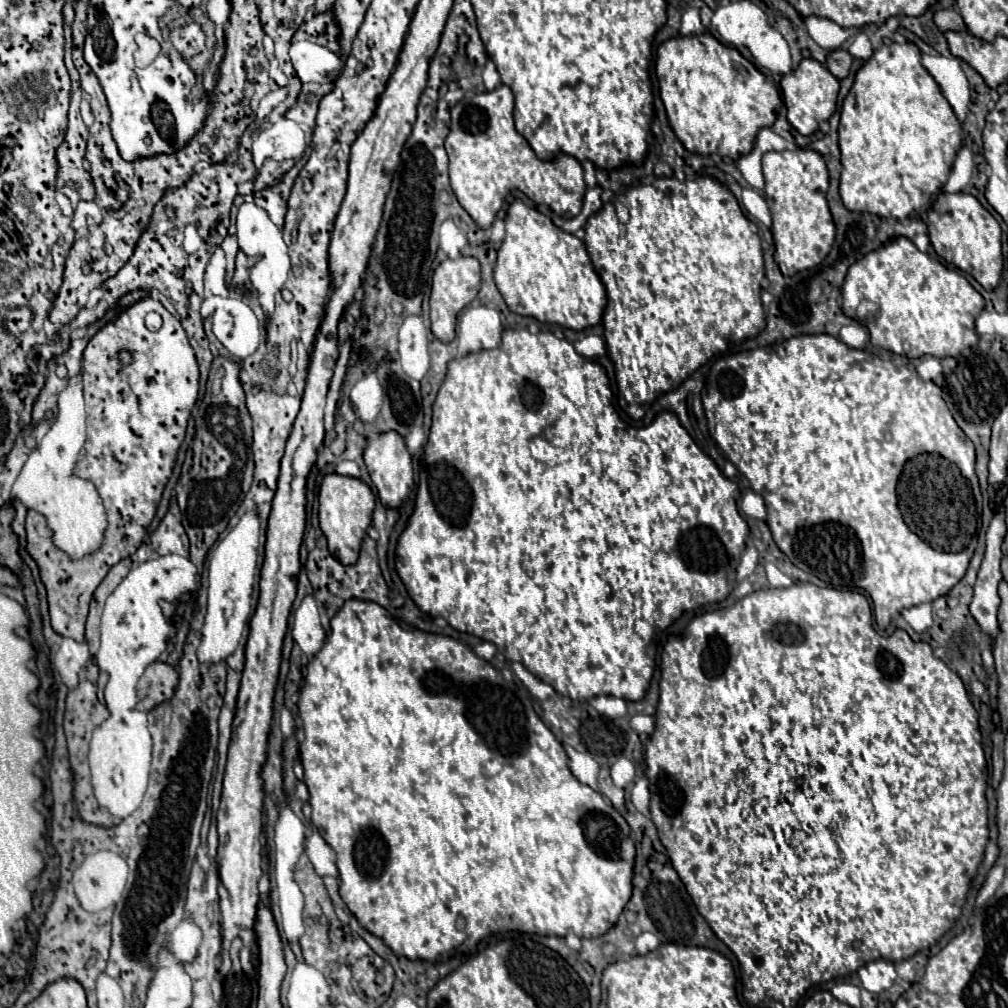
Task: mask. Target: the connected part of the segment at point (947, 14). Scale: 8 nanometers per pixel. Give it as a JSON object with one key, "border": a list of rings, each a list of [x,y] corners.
{"border":[[[945,9],[945,11],[937,11],[935,13],[935,25],[939,31],[965,31],[965,23],[961,19],[961,15],[955,9]]]}

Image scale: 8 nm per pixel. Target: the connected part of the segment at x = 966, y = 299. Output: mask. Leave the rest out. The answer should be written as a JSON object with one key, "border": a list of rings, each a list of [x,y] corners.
{"border":[[[897,237],[889,245],[883,245],[881,249],[865,255],[861,261],[851,265],[843,285],[843,313],[869,329],[871,343],[875,347],[883,347],[909,359],[923,355],[955,357],[963,349],[977,345],[979,337],[975,333],[975,319],[983,307],[985,299],[961,273],[951,271],[937,259],[921,253],[907,237]]]}

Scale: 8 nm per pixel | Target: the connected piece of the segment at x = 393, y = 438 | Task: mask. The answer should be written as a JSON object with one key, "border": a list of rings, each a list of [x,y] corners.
{"border":[[[389,431],[389,433],[383,433],[375,439],[369,439],[367,449],[365,449],[365,465],[367,465],[367,471],[371,475],[373,485],[377,487],[377,495],[379,495],[383,507],[387,507],[387,509],[401,507],[407,501],[407,497],[415,485],[413,483],[411,453],[407,451],[403,437],[397,435],[395,431]]]}

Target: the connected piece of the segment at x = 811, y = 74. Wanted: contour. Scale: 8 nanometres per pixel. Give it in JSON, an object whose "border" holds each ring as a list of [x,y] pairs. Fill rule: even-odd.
{"border":[[[803,59],[795,71],[783,75],[783,79],[781,79],[781,93],[783,93],[783,103],[787,107],[789,123],[801,135],[813,135],[819,129],[819,125],[823,121],[827,121],[837,109],[839,81],[819,61]]]}

